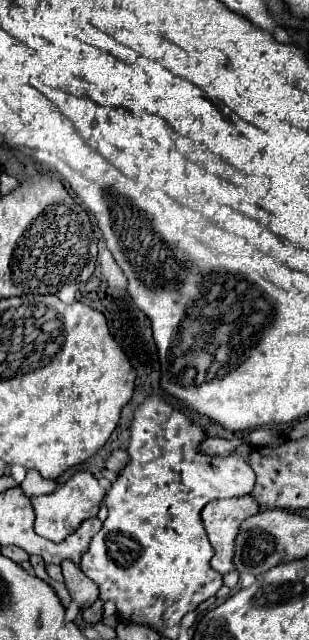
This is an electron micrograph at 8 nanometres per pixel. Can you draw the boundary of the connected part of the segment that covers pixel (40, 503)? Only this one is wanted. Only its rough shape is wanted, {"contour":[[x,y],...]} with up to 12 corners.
{"contour":[[78,472],[32,498],[36,534],[62,542],[98,514],[106,490]]}

